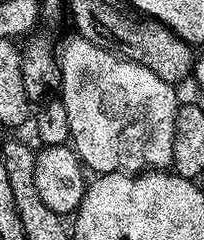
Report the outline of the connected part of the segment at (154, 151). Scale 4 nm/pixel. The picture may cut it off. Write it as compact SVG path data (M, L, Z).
M73 35L72 38L73 40L66 41L58 48L58 100L66 106L66 118L70 122L70 144L81 164L92 174L135 174L167 169L174 154L177 89L132 58L123 60L115 51L99 48L80 35Z

